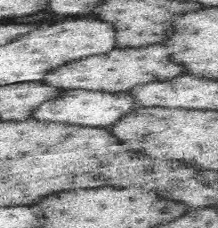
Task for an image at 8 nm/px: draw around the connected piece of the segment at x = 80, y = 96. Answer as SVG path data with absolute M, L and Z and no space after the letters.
M65 91L61 95L55 95L41 105L37 105L29 119L41 121L41 123L69 123L69 125L83 125L83 127L99 127L105 123L111 123L117 119L117 115L123 115L125 111L135 109L129 99L125 99L125 93L91 93L91 91Z

